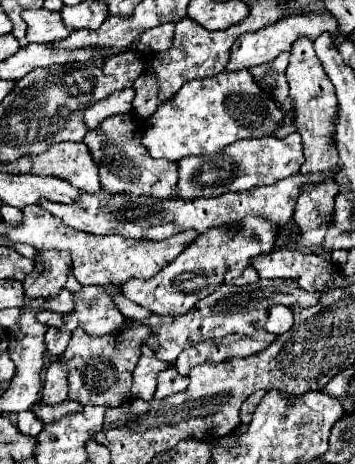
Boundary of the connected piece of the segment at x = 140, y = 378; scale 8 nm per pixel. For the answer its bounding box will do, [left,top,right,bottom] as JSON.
[132,345,168,401]

